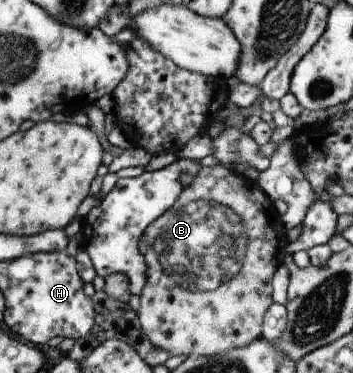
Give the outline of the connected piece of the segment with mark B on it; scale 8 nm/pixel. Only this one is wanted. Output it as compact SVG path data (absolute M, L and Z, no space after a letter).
M219 164L211 167L201 166L192 177L191 183L185 186L177 196L175 203L147 225L139 238L138 248L146 265L146 282L138 295L139 307L136 310L136 317L143 339L147 340L153 347L168 353L168 357L173 357L173 355L187 357L191 354L196 356L220 354L228 349L247 345L247 342L259 338L263 314L273 302L271 280L274 271L280 266L285 254L287 254L285 251L286 243L287 239L281 216L275 209L273 201L265 195L255 180L249 179L246 175L237 174Z

